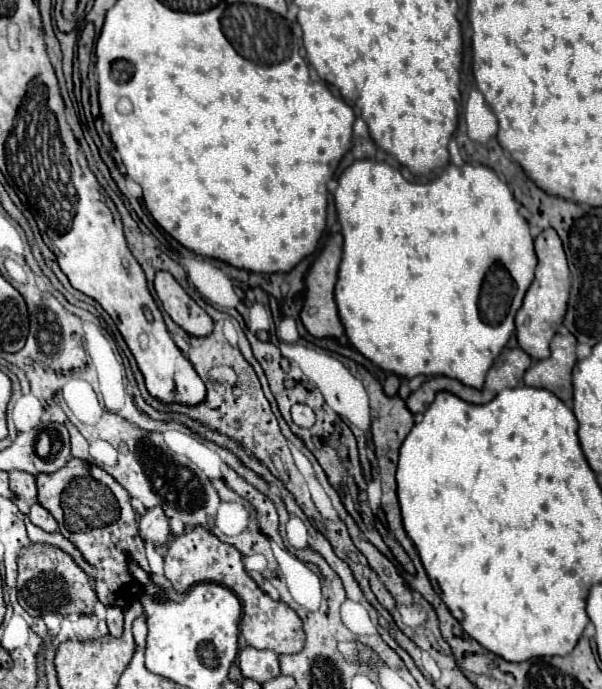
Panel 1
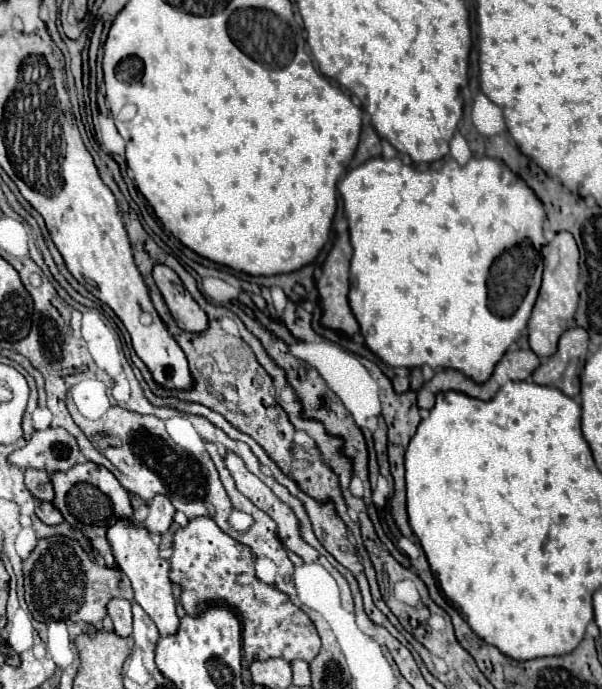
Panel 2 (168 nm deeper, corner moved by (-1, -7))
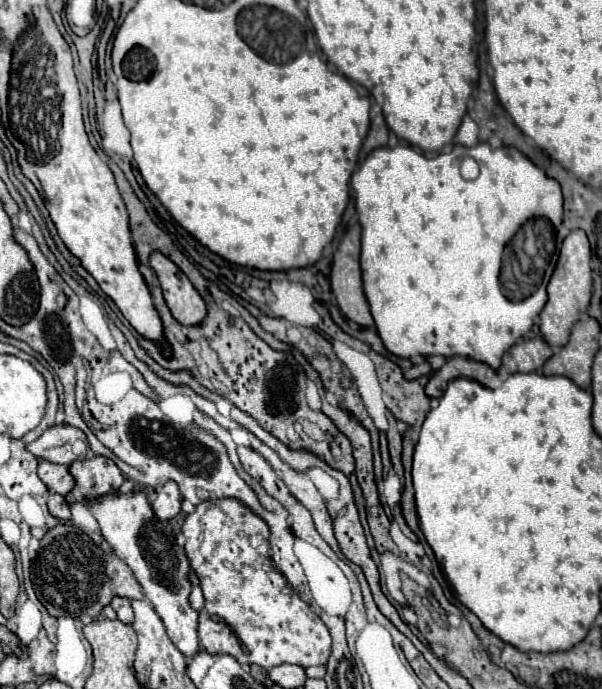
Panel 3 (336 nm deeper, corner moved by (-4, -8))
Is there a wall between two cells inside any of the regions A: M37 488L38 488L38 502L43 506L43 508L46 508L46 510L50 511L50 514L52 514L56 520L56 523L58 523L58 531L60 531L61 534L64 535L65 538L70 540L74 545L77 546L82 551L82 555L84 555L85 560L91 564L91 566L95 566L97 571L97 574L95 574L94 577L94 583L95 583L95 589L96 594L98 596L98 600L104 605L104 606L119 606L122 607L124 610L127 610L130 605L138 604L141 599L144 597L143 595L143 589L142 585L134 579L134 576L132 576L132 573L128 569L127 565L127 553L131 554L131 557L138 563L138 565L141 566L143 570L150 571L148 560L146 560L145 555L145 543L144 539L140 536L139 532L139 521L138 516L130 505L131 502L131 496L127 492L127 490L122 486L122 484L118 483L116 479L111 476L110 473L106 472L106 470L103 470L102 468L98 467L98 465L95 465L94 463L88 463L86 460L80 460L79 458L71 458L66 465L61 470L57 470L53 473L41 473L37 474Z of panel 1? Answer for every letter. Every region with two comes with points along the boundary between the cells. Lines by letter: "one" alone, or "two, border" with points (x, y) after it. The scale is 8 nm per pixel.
A: one

